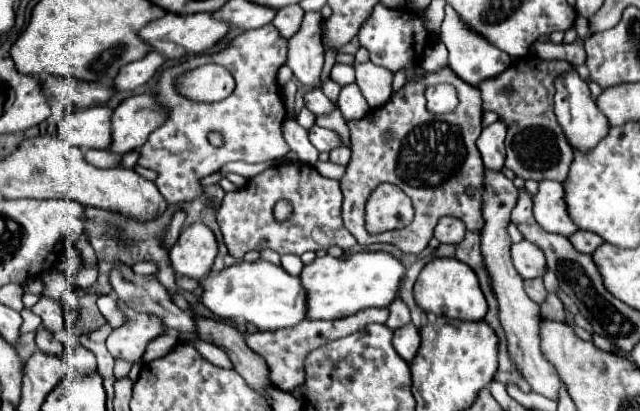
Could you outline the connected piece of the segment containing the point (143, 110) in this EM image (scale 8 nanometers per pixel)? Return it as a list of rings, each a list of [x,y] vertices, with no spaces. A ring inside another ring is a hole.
[[[139,94],[123,100],[113,110],[113,126],[111,126],[111,146],[107,148],[113,154],[127,154],[137,150],[151,134],[151,128],[161,126],[165,118],[165,110],[161,110],[153,94]]]

